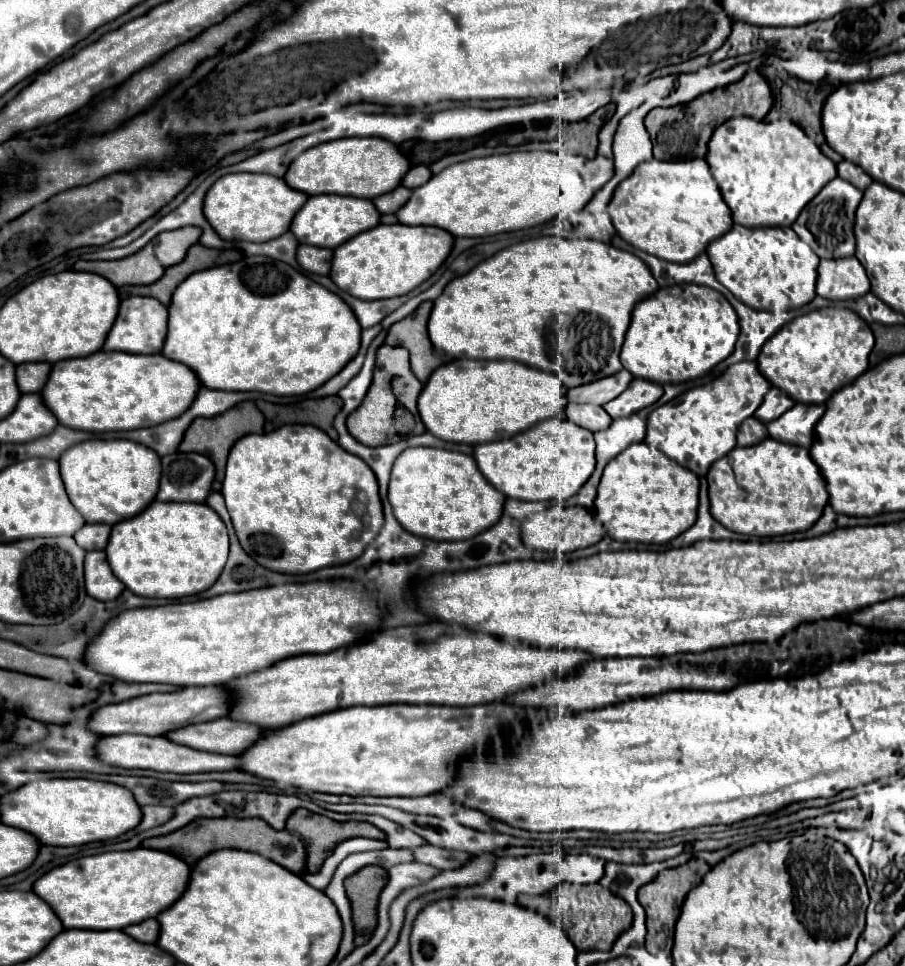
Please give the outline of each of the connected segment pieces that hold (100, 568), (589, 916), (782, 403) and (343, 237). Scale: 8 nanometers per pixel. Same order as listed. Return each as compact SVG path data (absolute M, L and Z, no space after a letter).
M93 550L85 556L85 590L91 598L103 602L117 598L125 590L123 582L111 572L103 550Z
M561 882L555 890L541 894L545 896L549 908L545 910L545 914L555 920L557 924L561 924L561 928L565 930L565 934L573 940L573 944L577 946L577 950L609 950L613 946L613 942L617 940L617 936L627 930L631 926L631 908L629 904L615 896L609 888L597 884L569 884L569 882Z
M771 388L769 394L765 396L765 402L757 408L755 418L761 418L761 422L771 422L775 418L779 418L781 414L785 414L789 408L795 406L795 400L789 398L787 394L783 394L779 388Z
M321 194L309 196L305 206L297 212L291 222L291 232L299 244L309 244L317 248L337 248L359 232L371 230L379 224L379 212L375 210L371 200L355 198L355 196L337 196L337 194Z

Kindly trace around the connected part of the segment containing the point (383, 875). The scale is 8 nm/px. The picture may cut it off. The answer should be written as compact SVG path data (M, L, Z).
M365 866L345 880L347 898L351 900L351 908L353 908L355 946L361 946L365 940L369 940L369 934L373 934L373 926L377 926L377 922L375 922L375 918L377 918L377 898L379 898L379 890L385 886L385 882L387 882L387 870L383 870L379 866Z

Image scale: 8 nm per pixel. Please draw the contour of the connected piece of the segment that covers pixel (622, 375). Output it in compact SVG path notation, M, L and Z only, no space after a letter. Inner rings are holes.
M621 370L609 378L601 378L597 382L589 382L583 386L575 386L569 390L569 402L587 402L587 404L605 404L617 398L633 380L627 370Z

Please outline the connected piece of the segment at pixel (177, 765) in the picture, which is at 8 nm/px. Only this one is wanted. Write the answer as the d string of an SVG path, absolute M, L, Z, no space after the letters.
M119 734L119 736L105 736L99 746L99 758L111 766L121 768L147 768L157 772L177 772L177 774L193 774L193 772L221 772L221 770L235 770L237 756L227 754L213 754L195 750L183 744L169 740L167 736L143 736L143 734Z

